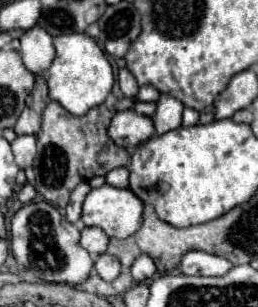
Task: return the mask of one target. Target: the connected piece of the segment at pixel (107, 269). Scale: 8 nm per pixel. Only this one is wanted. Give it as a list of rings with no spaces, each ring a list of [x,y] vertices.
[[[100,254],[94,258],[94,270],[102,280],[114,280],[120,274],[120,262],[110,254]]]

